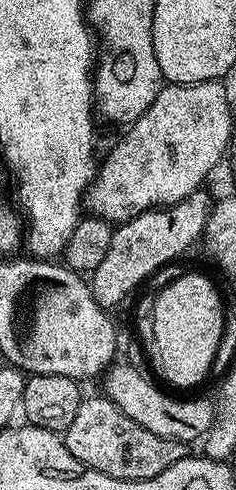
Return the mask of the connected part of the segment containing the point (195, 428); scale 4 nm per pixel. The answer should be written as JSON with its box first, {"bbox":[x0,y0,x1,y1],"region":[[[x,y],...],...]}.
{"bbox":[104,365,214,444],"region":[[[111,365],[104,375],[106,381],[104,394],[118,405],[124,416],[132,416],[132,420],[136,420],[140,428],[148,428],[148,432],[156,432],[156,436],[164,436],[168,440],[193,444],[206,435],[214,415],[214,403],[209,397],[207,399],[190,398],[194,396],[182,397],[186,399],[173,398],[172,395],[165,394],[170,392],[163,389],[149,373],[141,374],[134,366],[118,365]]]}

